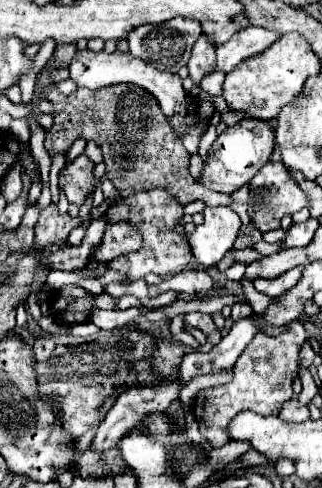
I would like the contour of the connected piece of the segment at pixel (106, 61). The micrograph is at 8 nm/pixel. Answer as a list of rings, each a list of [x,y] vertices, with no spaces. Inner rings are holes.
[[[80,50],[74,54],[72,62],[70,62],[70,72],[72,72],[72,80],[80,86],[80,88],[90,88],[90,90],[98,90],[104,86],[112,86],[112,84],[134,84],[144,88],[146,92],[150,92],[158,104],[162,114],[166,116],[166,120],[170,122],[170,126],[174,128],[174,132],[182,138],[188,130],[192,130],[194,126],[198,126],[200,122],[202,126],[202,134],[208,130],[210,126],[210,118],[200,118],[198,116],[198,102],[192,100],[184,86],[182,86],[182,78],[178,74],[172,72],[160,72],[150,64],[144,64],[144,60],[134,60],[134,56],[130,56],[128,52],[90,52],[90,50]]]

